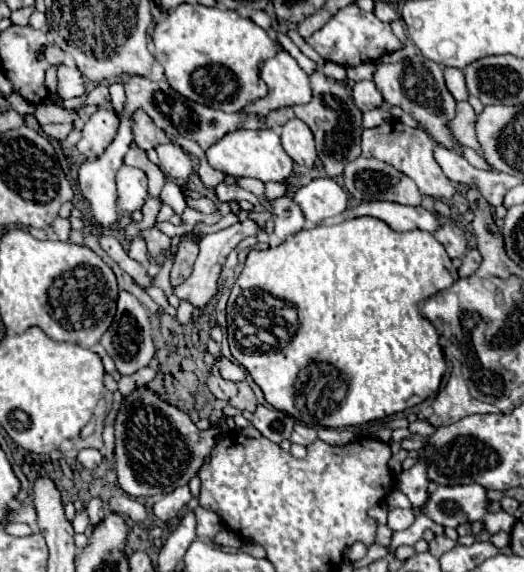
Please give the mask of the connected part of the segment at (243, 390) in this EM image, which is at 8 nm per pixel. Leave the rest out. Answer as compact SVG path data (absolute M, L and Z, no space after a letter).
M242 383L239 386L238 396L230 399L228 403L231 406L242 411L247 410L250 412L254 412L256 410L258 402L252 389L248 385Z

